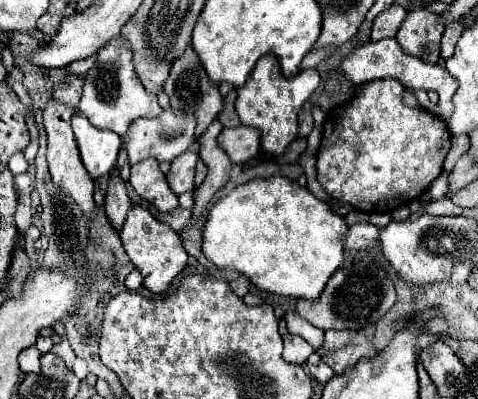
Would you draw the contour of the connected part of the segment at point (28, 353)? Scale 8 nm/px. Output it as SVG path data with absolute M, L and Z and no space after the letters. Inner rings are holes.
M28 347L18 357L20 369L24 373L40 373L40 351L36 347Z

